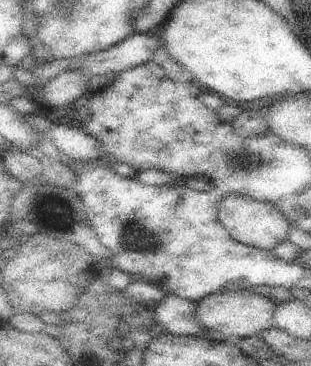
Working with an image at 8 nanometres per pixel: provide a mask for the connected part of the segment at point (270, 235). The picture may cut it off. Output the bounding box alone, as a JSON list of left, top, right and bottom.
[219,193,291,250]

